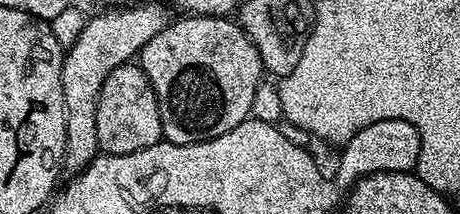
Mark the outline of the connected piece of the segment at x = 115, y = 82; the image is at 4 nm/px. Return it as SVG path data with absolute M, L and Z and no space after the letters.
M140 64L120 65L107 75L107 83L103 83L103 91L99 91L95 127L99 131L101 149L115 155L143 151L143 147L151 147L162 140L159 103Z

